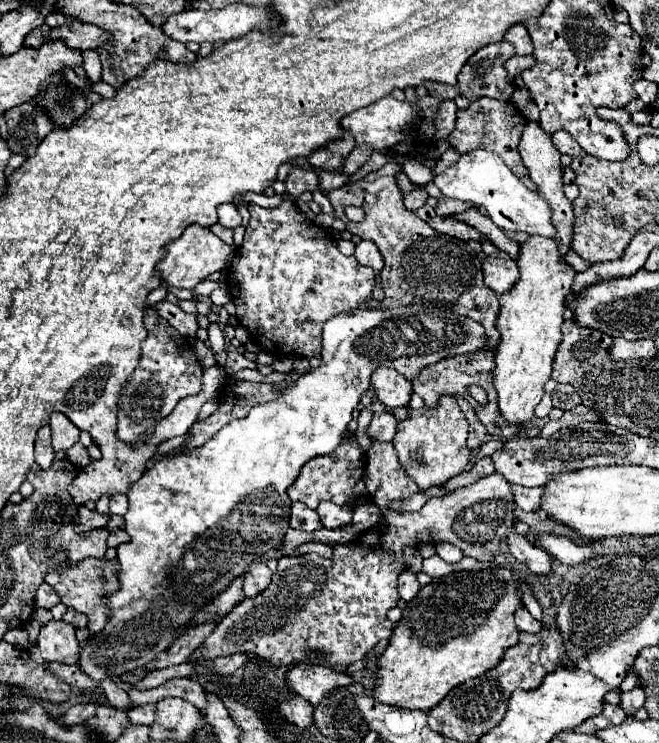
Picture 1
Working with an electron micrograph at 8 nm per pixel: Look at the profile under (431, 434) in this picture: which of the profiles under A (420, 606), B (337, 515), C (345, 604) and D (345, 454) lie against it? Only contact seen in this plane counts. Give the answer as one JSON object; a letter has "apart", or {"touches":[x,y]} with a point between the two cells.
{"A":"apart","B":"apart","C":{"touches":[398,456]},"D":"apart"}

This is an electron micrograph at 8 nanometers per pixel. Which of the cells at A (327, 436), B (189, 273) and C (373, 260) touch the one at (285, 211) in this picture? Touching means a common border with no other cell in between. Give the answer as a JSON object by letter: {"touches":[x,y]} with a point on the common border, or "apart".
{"A":{"touches":[334,316]},"B":{"touches":[232,260]},"C":{"touches":[363,264]}}

